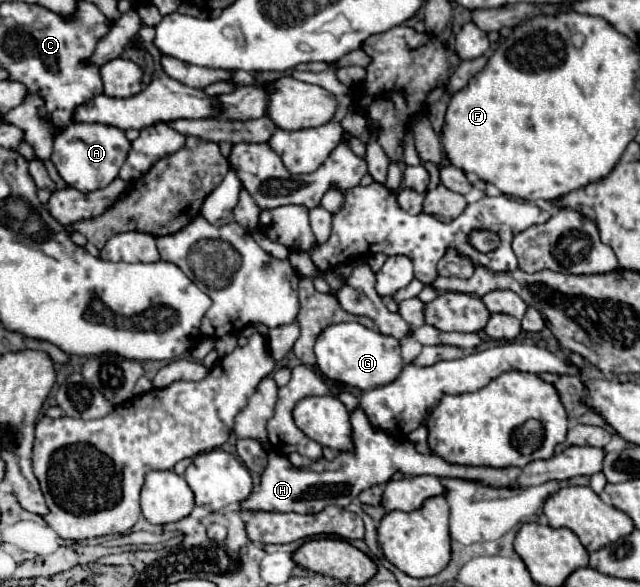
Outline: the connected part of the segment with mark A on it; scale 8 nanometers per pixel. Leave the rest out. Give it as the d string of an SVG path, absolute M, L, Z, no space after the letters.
M80 123L80 125L70 125L58 137L54 137L54 153L50 159L56 165L60 177L70 187L88 193L110 185L118 177L118 171L126 161L128 151L130 151L130 141L126 139L122 129L110 125Z

